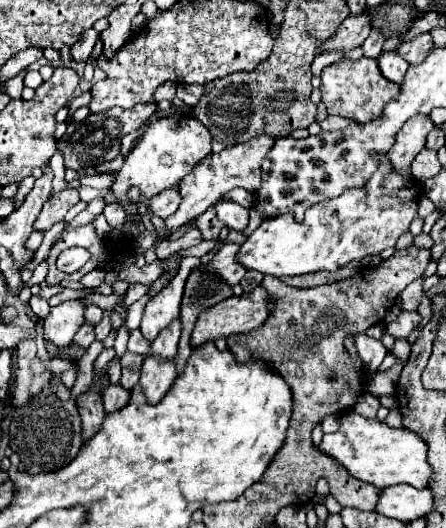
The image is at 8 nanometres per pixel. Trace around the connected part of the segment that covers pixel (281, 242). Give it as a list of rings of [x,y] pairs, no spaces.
[[[385,154],[379,158],[379,170],[371,176],[365,188],[349,190],[339,198],[311,206],[301,224],[295,222],[291,214],[263,220],[263,224],[241,244],[237,262],[247,270],[281,278],[317,270],[333,272],[351,260],[363,260],[365,256],[395,246],[397,238],[409,230],[411,220],[417,216],[417,202],[423,194],[419,182],[391,170]]]

